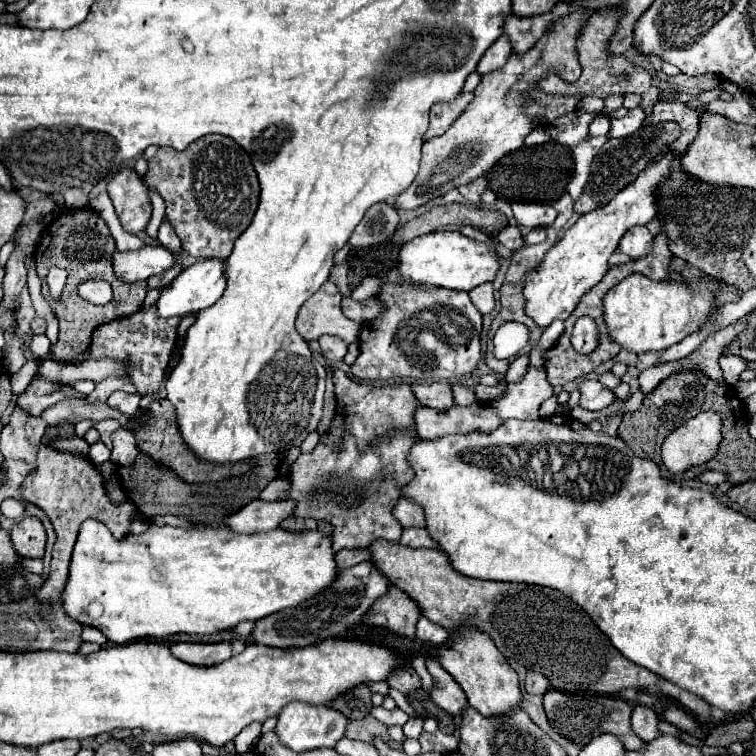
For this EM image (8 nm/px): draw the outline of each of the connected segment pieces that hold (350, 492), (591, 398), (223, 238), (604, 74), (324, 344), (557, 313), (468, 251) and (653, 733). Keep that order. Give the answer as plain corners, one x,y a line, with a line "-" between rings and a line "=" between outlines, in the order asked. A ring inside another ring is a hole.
333,369
333,385
337,397
335,417
331,427
325,435
321,435
317,447
311,453
301,453
289,471
289,491
283,493
279,499
293,499
297,501
293,515
295,517
311,517
315,521
327,521
333,525
331,541
333,551
341,549
363,549
367,543
375,539
387,539
391,543
399,543
401,539
401,523
391,515
395,503
401,497
401,489
415,477
411,465
407,463
407,455
417,441
413,413
419,407
409,385
371,385
371,383
357,383
341,369
=
581,381
581,407
589,411
601,411
615,401
615,395
599,381
=
217,133
193,141
185,151
177,151
173,147
161,147
155,153
155,157
149,161
149,169
143,179
149,189
157,191
163,197
165,219
171,223
177,237
181,239
183,251
195,259
229,257
235,239
251,223
259,205
259,181
249,155
231,137
223,137
=
603,11
601,15
593,15
587,21
587,27
583,27
583,33
579,37
579,61
583,65
583,75
579,81
575,83
565,83
563,79
559,79
557,75
547,75
541,83
543,91
549,93
565,93
565,95
575,95
575,93
583,93
583,95
595,95
595,97
607,97
607,95
627,95
627,93
645,93
651,87
651,75
647,71
643,71
641,67
635,67
631,61
627,61
623,55
607,55
607,41
611,39
611,35
615,33
615,27
619,23
619,19
615,19
615,11
=
323,335
323,337
319,337
319,343
321,343
323,357
329,361
341,361
347,353
347,343
343,343
339,337
=
671,155
663,157
659,163
649,165
631,185
621,189
605,207
581,215
579,221
565,233
565,237
547,251
541,263
527,273
523,287
525,313
541,327
547,329
555,319
565,321
573,309
579,305
581,297
595,287
607,273
607,259
617,249
621,237
627,229
635,225
645,225
655,219
655,187
669,177
=
437,231
429,235
415,237
401,247
401,277
409,283
427,285
427,287
445,287
457,291
471,291
481,283
493,281
499,273
499,255
495,241
479,243
471,237
465,237
457,231
=
635,705
633,713
631,713
631,729
635,731
635,735
639,735
643,741
651,741
659,735
657,729
657,715
653,709
643,707
643,705

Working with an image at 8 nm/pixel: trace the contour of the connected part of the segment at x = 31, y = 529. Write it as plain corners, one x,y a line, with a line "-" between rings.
23,517
11,529
11,541
21,557
39,559
45,553
45,529
37,517

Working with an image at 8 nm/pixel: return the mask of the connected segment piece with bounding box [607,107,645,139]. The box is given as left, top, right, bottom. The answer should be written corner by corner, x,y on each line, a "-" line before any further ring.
635,107
635,109
631,109
625,117
621,117
621,119
611,119
611,129
609,129
609,135
607,135
607,137
609,137
609,139
611,139
611,137
613,137
613,139
627,137
627,135
635,133
635,131
641,127
643,119
645,119
643,107

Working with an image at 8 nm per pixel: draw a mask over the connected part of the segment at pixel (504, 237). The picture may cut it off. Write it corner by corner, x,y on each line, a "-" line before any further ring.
505,227
499,235
497,235
497,241
501,245
505,245
507,249
521,249
523,247
523,233
519,227

